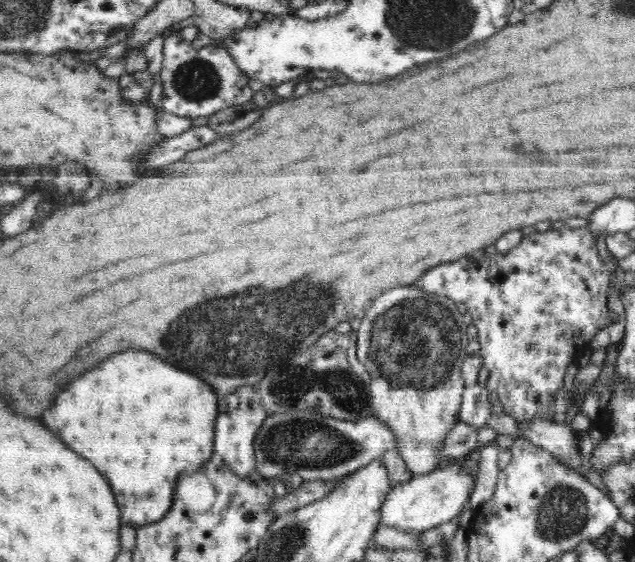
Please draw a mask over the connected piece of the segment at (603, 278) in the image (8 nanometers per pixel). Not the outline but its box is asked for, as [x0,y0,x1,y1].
[413,225,612,421]

